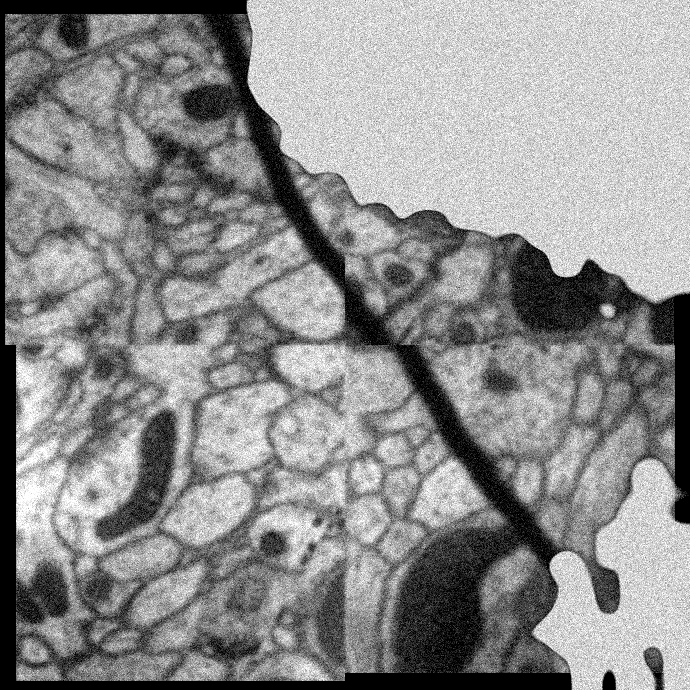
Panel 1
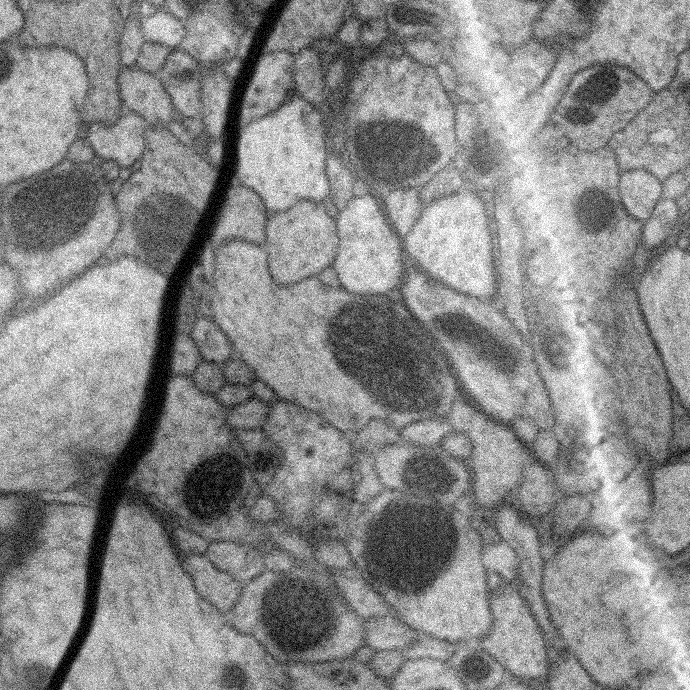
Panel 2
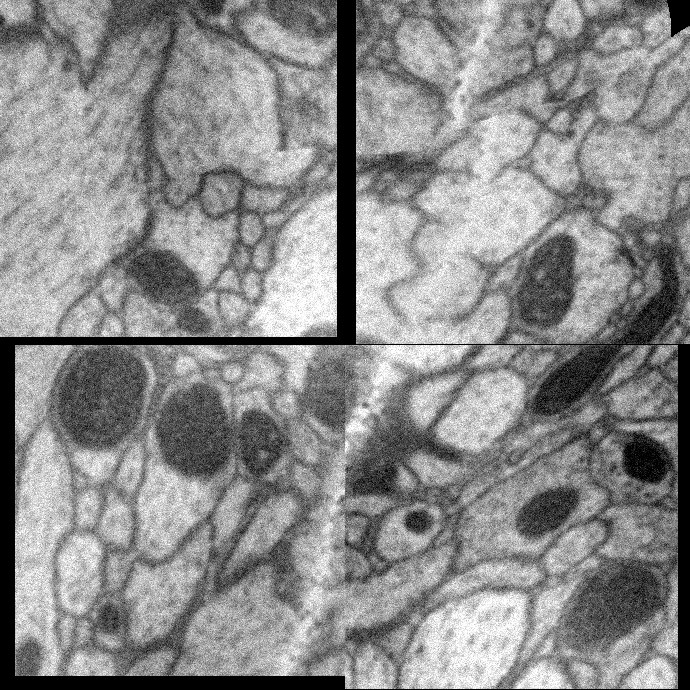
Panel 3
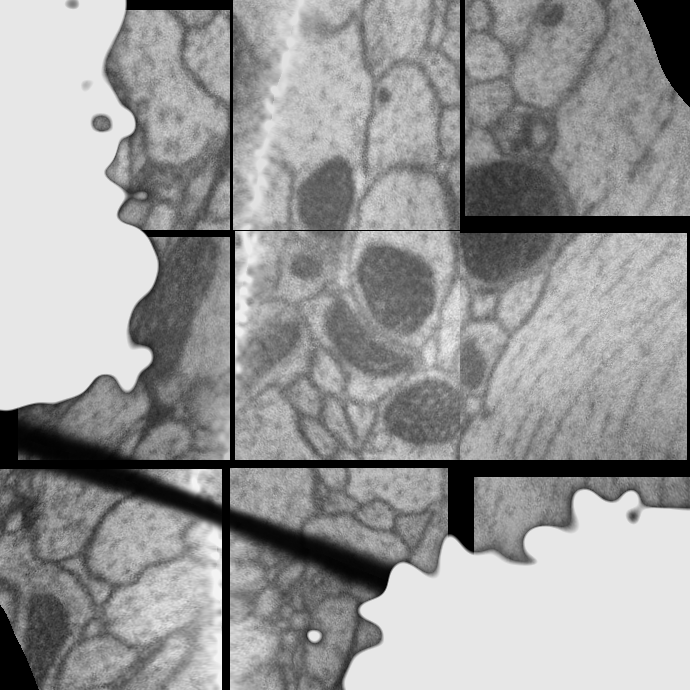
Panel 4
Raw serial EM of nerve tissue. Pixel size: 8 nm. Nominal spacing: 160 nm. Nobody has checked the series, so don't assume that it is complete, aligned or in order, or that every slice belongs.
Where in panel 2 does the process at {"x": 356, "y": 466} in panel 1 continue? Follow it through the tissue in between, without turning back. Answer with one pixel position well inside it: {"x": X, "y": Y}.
{"x": 213, "y": 346}

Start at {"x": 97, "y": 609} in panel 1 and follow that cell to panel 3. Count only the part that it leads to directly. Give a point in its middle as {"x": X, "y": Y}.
{"x": 494, "y": 66}

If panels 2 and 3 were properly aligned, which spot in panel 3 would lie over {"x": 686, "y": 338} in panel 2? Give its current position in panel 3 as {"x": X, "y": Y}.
{"x": 445, "y": 651}

